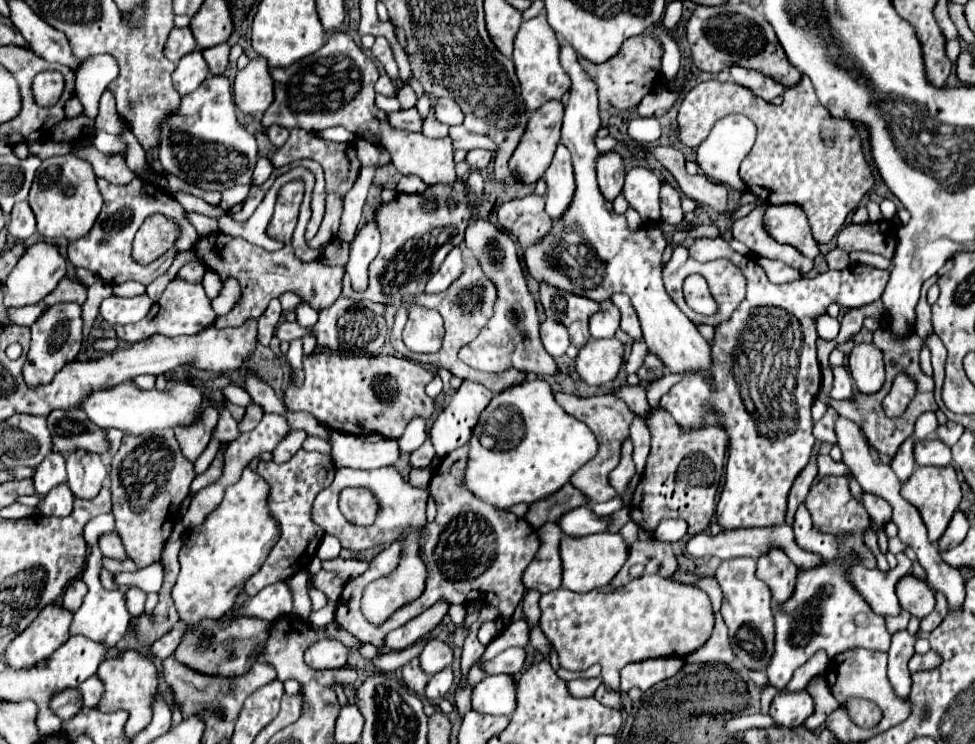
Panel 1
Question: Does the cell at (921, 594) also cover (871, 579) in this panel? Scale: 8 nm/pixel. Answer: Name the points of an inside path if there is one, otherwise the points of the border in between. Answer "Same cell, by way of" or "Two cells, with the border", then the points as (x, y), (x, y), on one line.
Two cells, with the border (902, 610), (898, 596), (896, 595), (896, 585), (899, 583), (899, 580), (903, 578), (903, 576), (906, 576), (910, 573)

